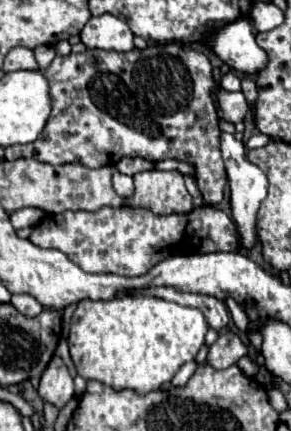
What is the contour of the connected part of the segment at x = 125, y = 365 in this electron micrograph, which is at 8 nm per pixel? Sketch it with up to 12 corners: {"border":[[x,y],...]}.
{"border":[[147,295],[79,301],[77,373],[149,393],[193,361],[209,325]]}

